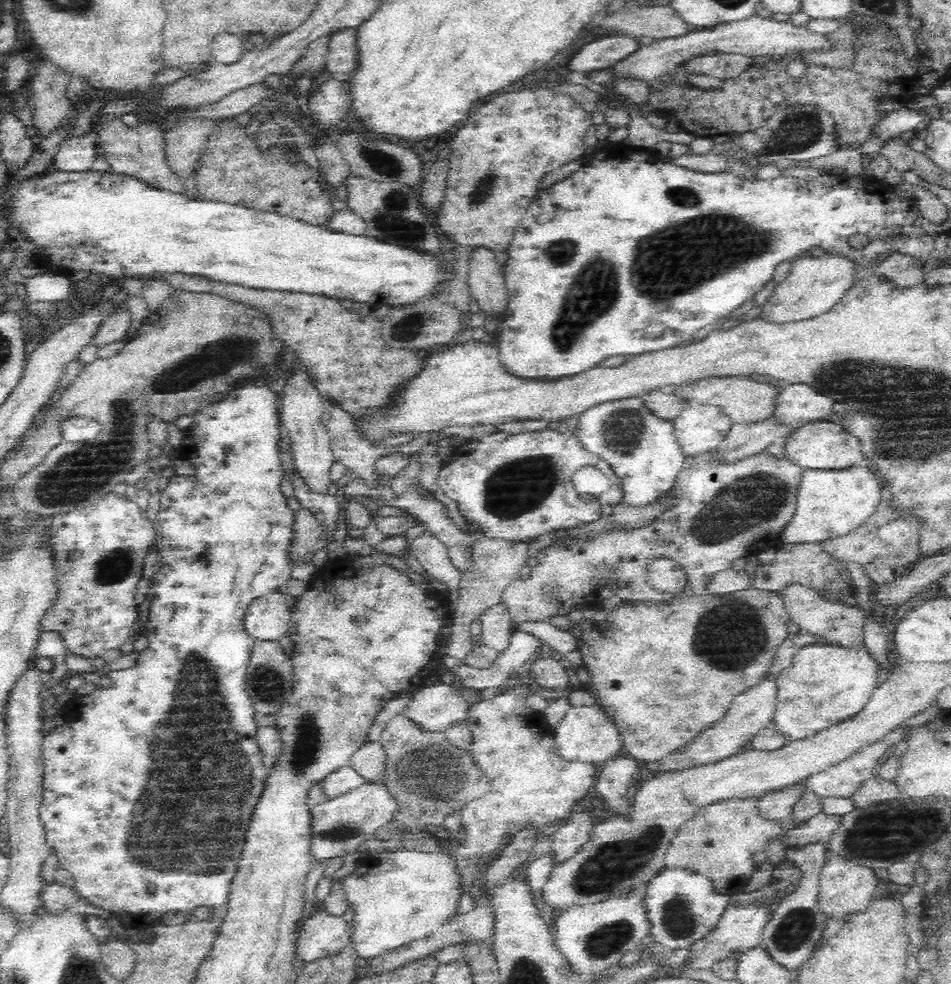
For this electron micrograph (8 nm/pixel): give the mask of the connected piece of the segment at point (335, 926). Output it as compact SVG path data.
M325 908L314 911L297 935L296 958L302 962L334 956L351 944L353 927L344 915L332 915Z

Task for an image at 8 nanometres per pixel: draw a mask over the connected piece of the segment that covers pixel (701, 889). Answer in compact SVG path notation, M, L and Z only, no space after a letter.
M664 867L643 889L646 894L648 918L652 921L651 935L667 951L688 949L716 926L724 909L731 904L729 894L714 890L707 876L688 869Z

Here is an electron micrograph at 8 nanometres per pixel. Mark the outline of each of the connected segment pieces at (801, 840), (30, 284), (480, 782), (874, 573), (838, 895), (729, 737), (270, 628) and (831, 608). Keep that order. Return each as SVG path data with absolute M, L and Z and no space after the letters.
M821 811L805 823L788 830L779 839L787 848L799 848L816 842L827 844L832 838L832 834L840 828L840 824L842 824L840 815Z
M51 271L36 274L27 279L24 284L27 292L27 301L59 301L66 299L70 294L72 282L69 276L60 276Z
M395 715L382 729L381 745L385 752L385 787L392 801L396 803L392 818L381 826L373 838L376 840L412 840L419 837L435 836L438 829L442 829L444 819L452 813L462 809L469 801L480 799L491 788L488 775L477 766L469 748L453 745L442 731L427 731L418 728L416 724L405 716Z
M890 499L882 501L880 506L876 508L876 512L867 518L866 522L856 528L853 532L848 535L838 536L831 540L826 540L820 543L824 548L824 551L829 555L832 555L835 559L840 562L857 562L863 566L863 570L874 584L890 584L898 578L903 578L910 567L918 561L921 555L920 548L920 530L924 526L924 518L918 518L915 514L902 514L903 510L898 510L898 501L896 499Z
M826 847L825 861L819 874L819 885L820 909L828 915L828 918L846 918L846 916L852 916L854 913L863 911L868 906L868 903L871 903L872 898L874 898L873 892L878 886L878 878L872 868L856 864L856 861L842 856L840 853L827 852Z
M765 677L760 684L756 684L756 686L748 688L746 692L735 696L722 718L697 732L688 744L677 748L674 752L669 752L668 756L645 763L646 768L657 776L664 772L683 771L687 768L714 764L728 758L728 756L738 754L740 748L750 744L755 734L772 725L776 710L777 684L775 680L768 680Z
M279 591L256 598L244 615L246 632L260 640L276 640L288 635L290 622L291 607L286 603L286 596Z
M801 585L786 588L781 596L791 620L798 624L800 630L818 638L817 644L837 645L848 649L865 648L865 613L860 606L853 607L824 600L815 591Z

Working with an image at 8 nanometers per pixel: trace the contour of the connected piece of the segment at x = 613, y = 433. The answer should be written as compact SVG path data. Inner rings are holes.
M639 395L597 404L578 415L574 433L588 451L605 460L621 482L622 504L642 506L674 487L687 456L676 442L672 421L654 416Z

